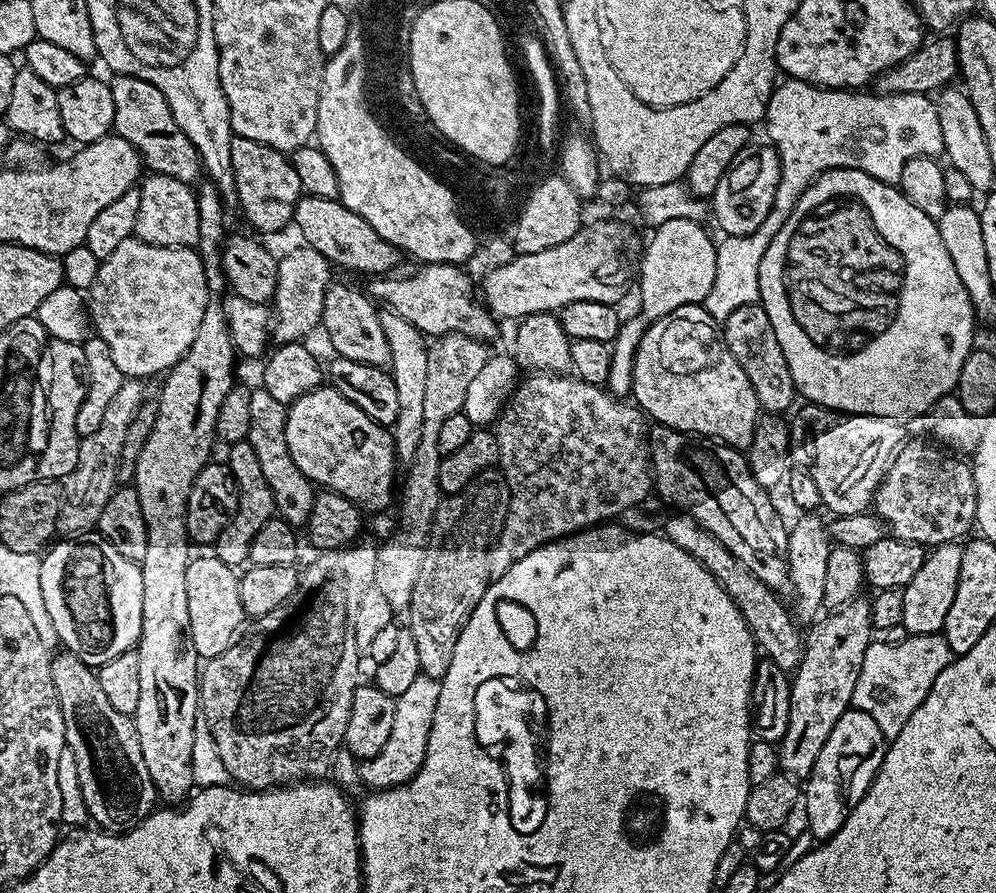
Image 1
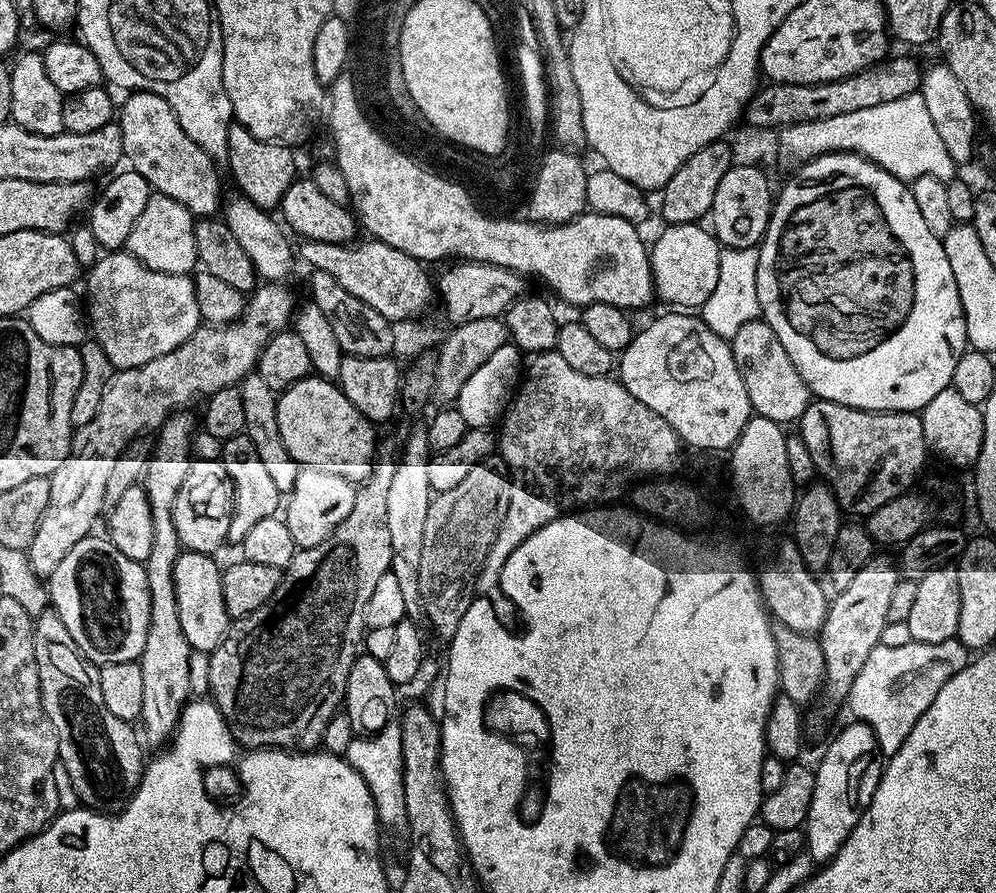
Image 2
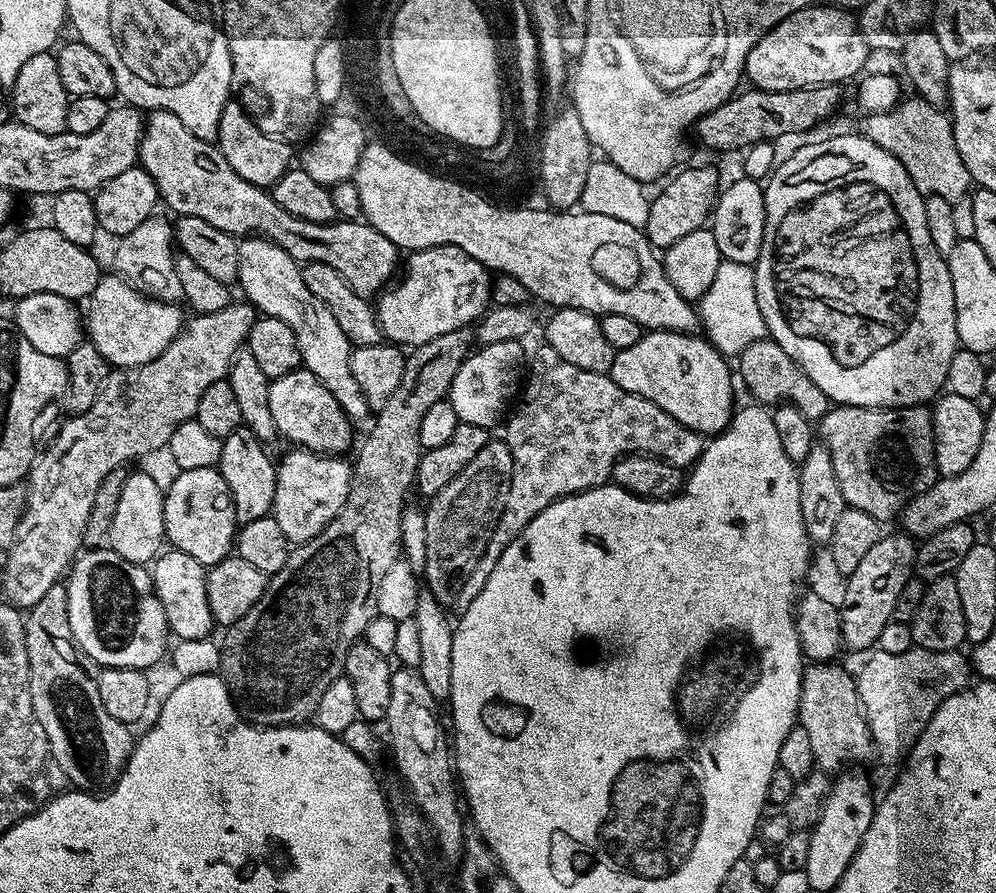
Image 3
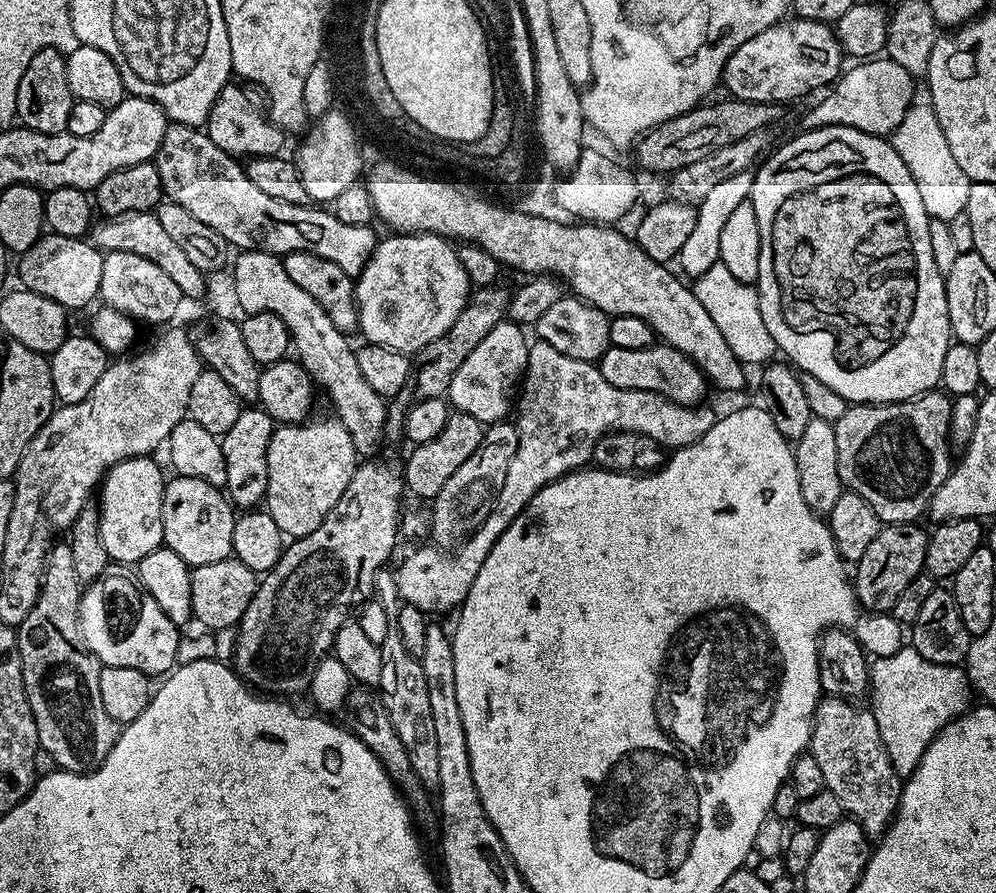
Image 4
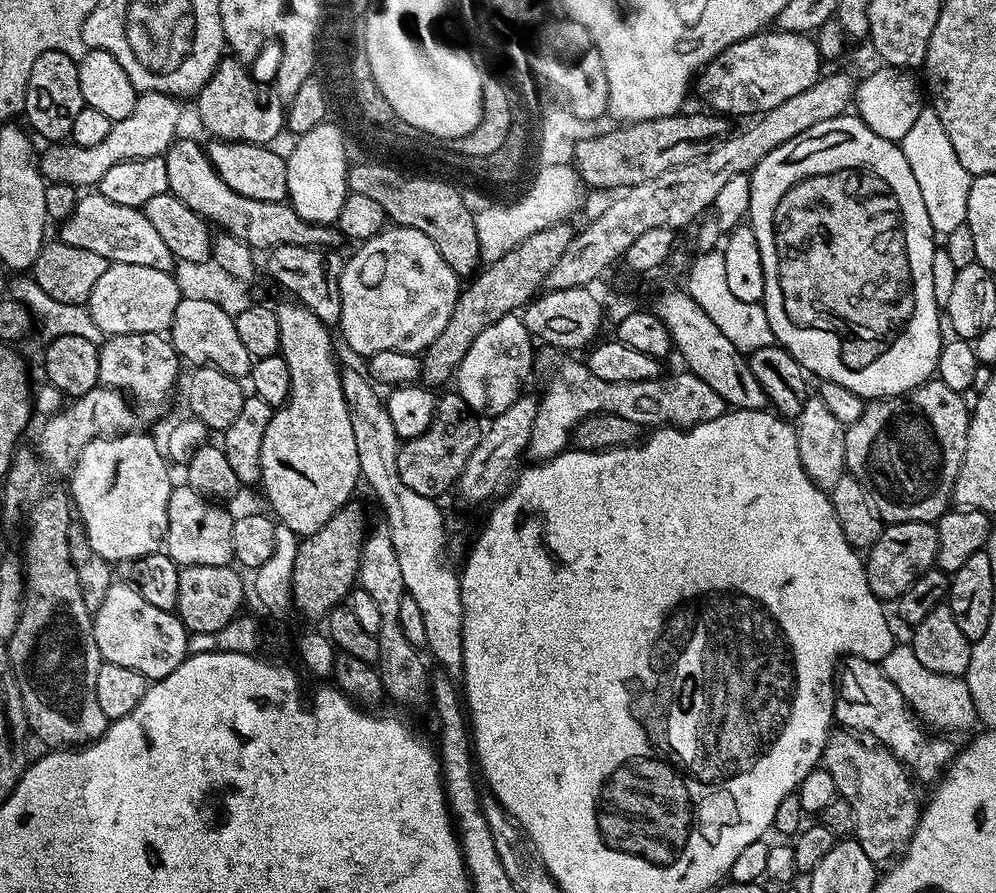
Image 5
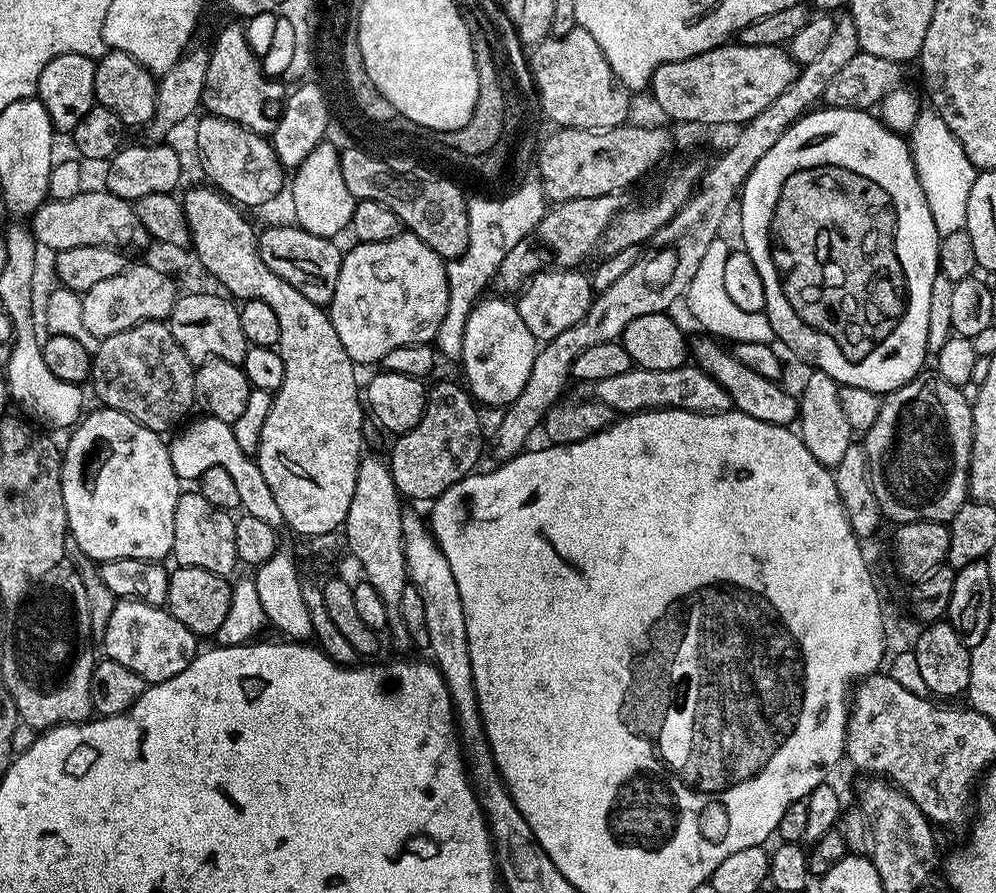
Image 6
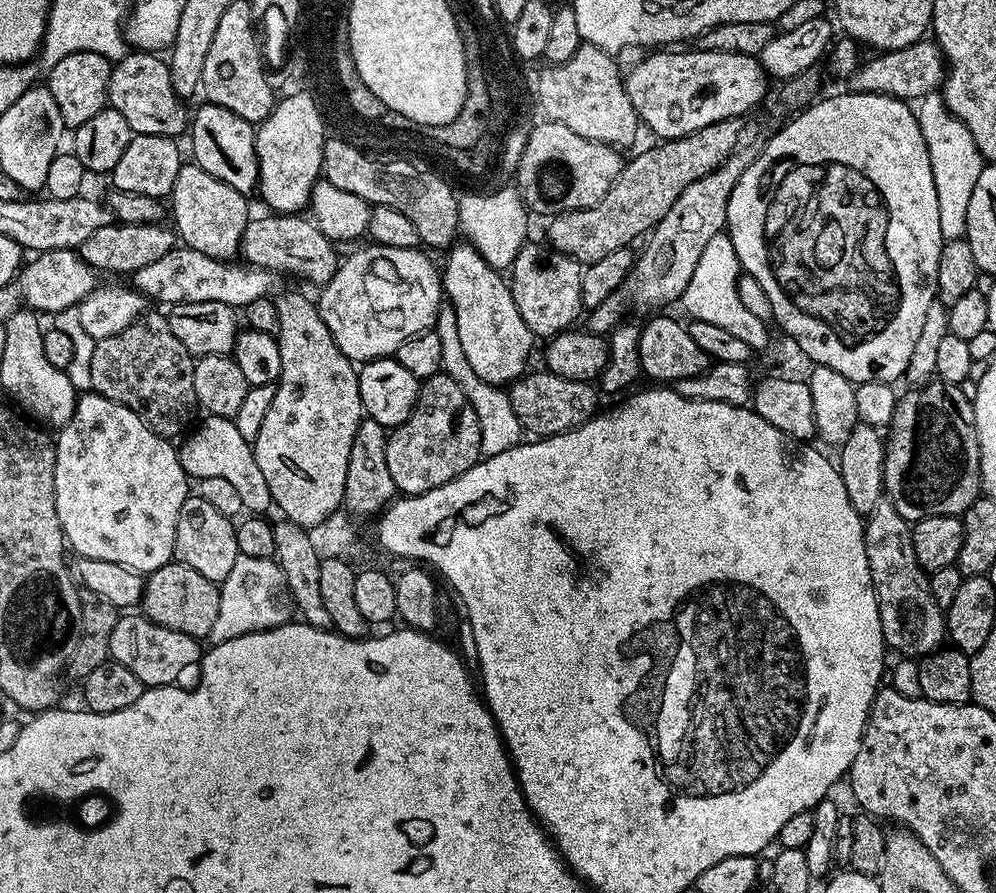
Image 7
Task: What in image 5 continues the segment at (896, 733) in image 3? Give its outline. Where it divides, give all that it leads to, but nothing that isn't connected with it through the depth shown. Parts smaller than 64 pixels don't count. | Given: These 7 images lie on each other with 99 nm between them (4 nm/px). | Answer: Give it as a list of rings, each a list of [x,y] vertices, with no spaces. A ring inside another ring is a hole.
[[[897,643],[888,654],[882,657],[882,667],[886,678],[898,686],[902,698],[911,706],[913,712],[929,729],[944,730],[940,728],[957,728],[964,732],[973,723],[977,723],[974,698],[970,698],[968,681],[964,676],[947,676],[934,674],[934,670],[926,670],[922,662],[918,662],[918,654],[914,654],[911,643]]]

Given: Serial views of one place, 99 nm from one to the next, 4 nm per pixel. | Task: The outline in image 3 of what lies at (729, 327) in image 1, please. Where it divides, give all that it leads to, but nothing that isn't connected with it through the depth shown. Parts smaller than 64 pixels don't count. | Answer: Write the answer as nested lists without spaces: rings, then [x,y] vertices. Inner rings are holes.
[[[765,338],[750,342],[750,346],[740,352],[738,363],[739,383],[741,380],[748,387],[748,392],[752,395],[749,397],[755,403],[761,406],[775,406],[781,402],[792,404],[813,422],[818,422],[827,414],[830,407],[828,395],[819,386],[814,386],[812,379],[799,368],[794,358],[790,358],[790,354],[786,354],[786,350],[782,350],[782,346],[778,346],[776,340]]]

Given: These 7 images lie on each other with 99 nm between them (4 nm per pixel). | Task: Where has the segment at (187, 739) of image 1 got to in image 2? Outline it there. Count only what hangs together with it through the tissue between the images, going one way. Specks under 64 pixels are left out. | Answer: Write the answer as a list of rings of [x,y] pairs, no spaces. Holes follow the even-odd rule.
[[[181,410],[172,413],[169,416],[168,421],[165,424],[160,425],[158,429],[158,435],[160,435],[160,440],[158,436],[158,443],[155,445],[154,451],[152,453],[152,459],[148,461],[148,468],[144,471],[144,479],[142,481],[142,487],[144,493],[148,495],[148,501],[150,502],[150,510],[152,511],[152,525],[154,526],[154,542],[150,545],[150,558],[146,561],[146,578],[148,579],[148,585],[150,586],[150,630],[146,634],[146,646],[142,650],[140,659],[138,661],[140,669],[142,670],[142,683],[143,683],[143,693],[142,693],[142,714],[140,715],[140,720],[142,725],[144,724],[143,735],[146,737],[148,735],[148,740],[152,744],[163,745],[165,741],[171,737],[172,733],[176,731],[176,723],[180,720],[180,715],[184,712],[184,706],[188,703],[190,697],[193,695],[192,692],[192,659],[194,659],[194,653],[192,648],[186,642],[186,634],[182,634],[182,622],[178,618],[178,598],[174,594],[174,562],[180,557],[182,551],[182,545],[180,539],[178,538],[178,530],[174,530],[174,502],[178,498],[178,490],[182,490],[182,481],[186,478],[186,470],[188,469],[190,463],[190,457],[193,455],[193,437],[194,429],[192,430],[192,416],[191,411]]]

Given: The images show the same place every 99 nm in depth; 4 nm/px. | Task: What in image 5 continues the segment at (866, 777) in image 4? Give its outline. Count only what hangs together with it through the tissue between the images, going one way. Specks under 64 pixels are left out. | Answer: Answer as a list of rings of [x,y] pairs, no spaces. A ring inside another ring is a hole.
[[[836,730],[829,735],[824,747],[822,767],[830,770],[830,775],[834,777],[837,797],[850,802],[850,810],[854,810],[856,823],[854,838],[862,846],[862,850],[866,850],[866,858],[870,858],[877,866],[884,866],[895,861],[912,841],[912,835],[918,826],[922,811],[921,801],[916,801],[916,792],[912,789],[914,780],[908,769],[888,749],[873,746],[861,739],[859,735],[847,730]]]

